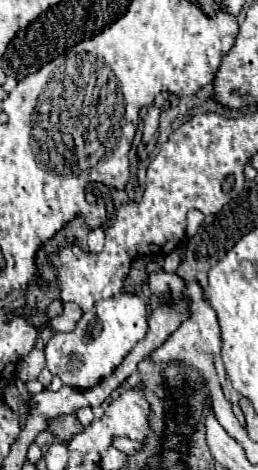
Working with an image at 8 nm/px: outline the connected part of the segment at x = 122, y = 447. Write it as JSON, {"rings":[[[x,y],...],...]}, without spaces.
{"rings":[[[126,437],[113,438],[112,446],[126,454],[135,454],[142,447],[141,443]]]}

